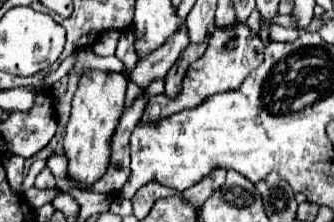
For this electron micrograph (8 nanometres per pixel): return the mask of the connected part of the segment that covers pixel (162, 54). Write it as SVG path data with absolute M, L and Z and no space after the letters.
M183 23L183 27L177 31L177 35L173 35L163 47L153 51L149 57L137 61L137 65L129 71L129 81L137 83L141 89L147 89L153 81L165 79L167 71L171 69L171 65L177 61L179 53L187 45L189 45L189 39L187 39L187 31L185 31L185 23Z

